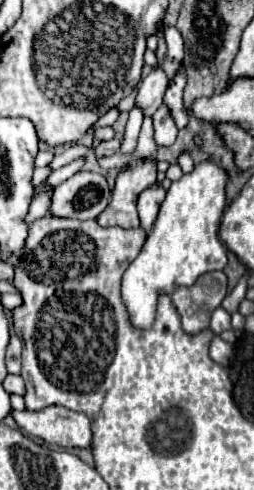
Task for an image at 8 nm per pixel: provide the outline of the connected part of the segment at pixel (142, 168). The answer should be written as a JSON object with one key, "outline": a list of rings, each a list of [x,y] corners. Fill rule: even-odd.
{"outline":[[[145,160],[135,166],[127,166],[115,182],[115,190],[109,206],[99,214],[97,222],[101,226],[121,226],[121,228],[139,228],[137,216],[137,198],[139,194],[157,184],[155,180],[157,164],[155,160]]]}

